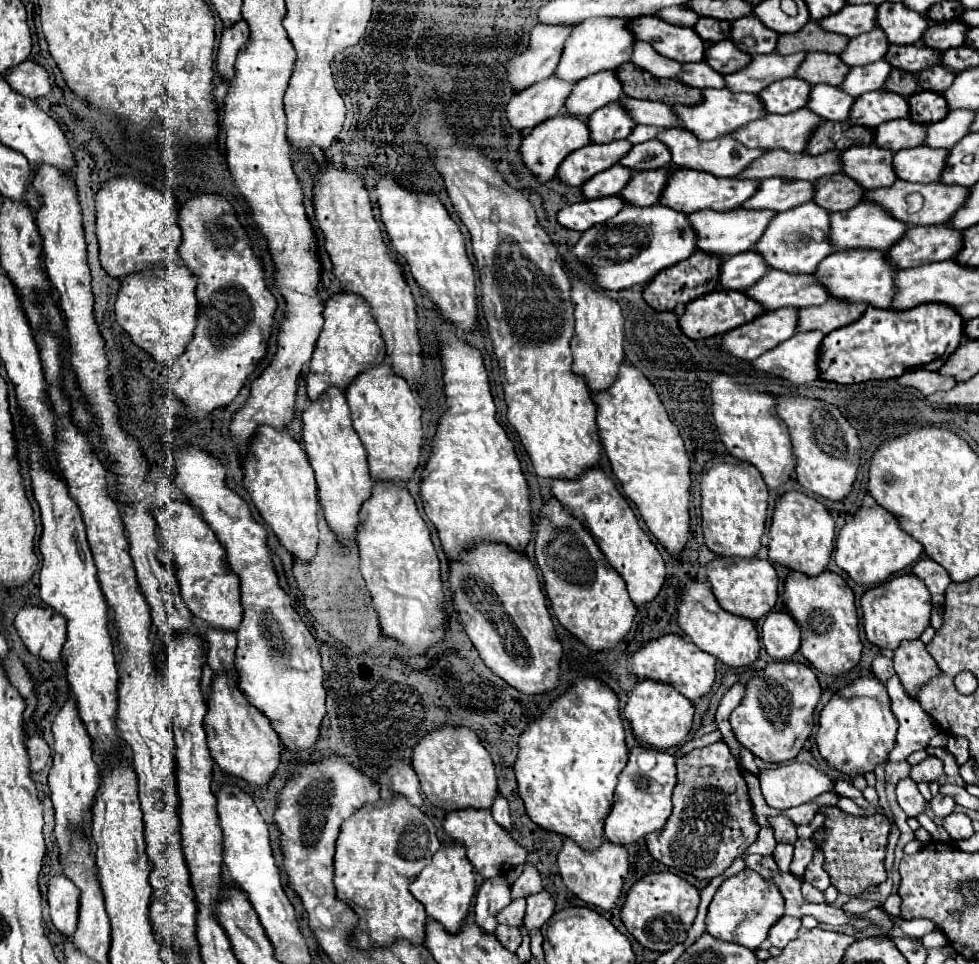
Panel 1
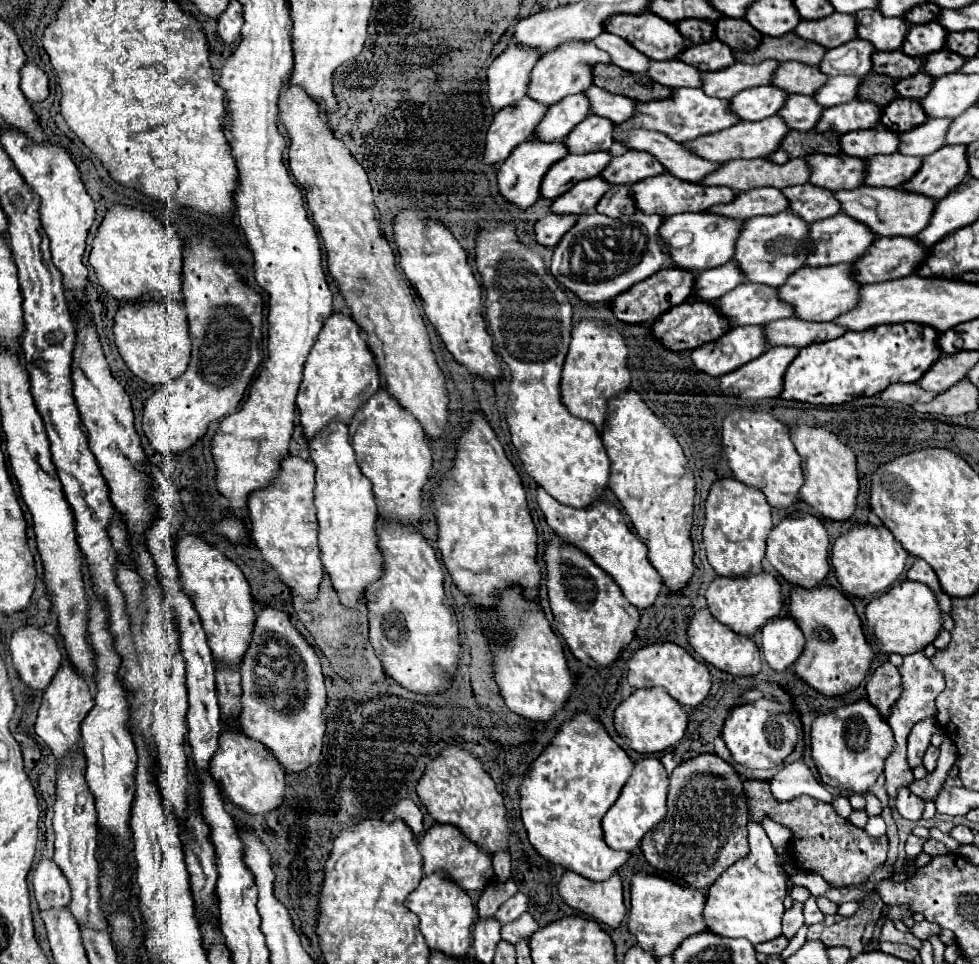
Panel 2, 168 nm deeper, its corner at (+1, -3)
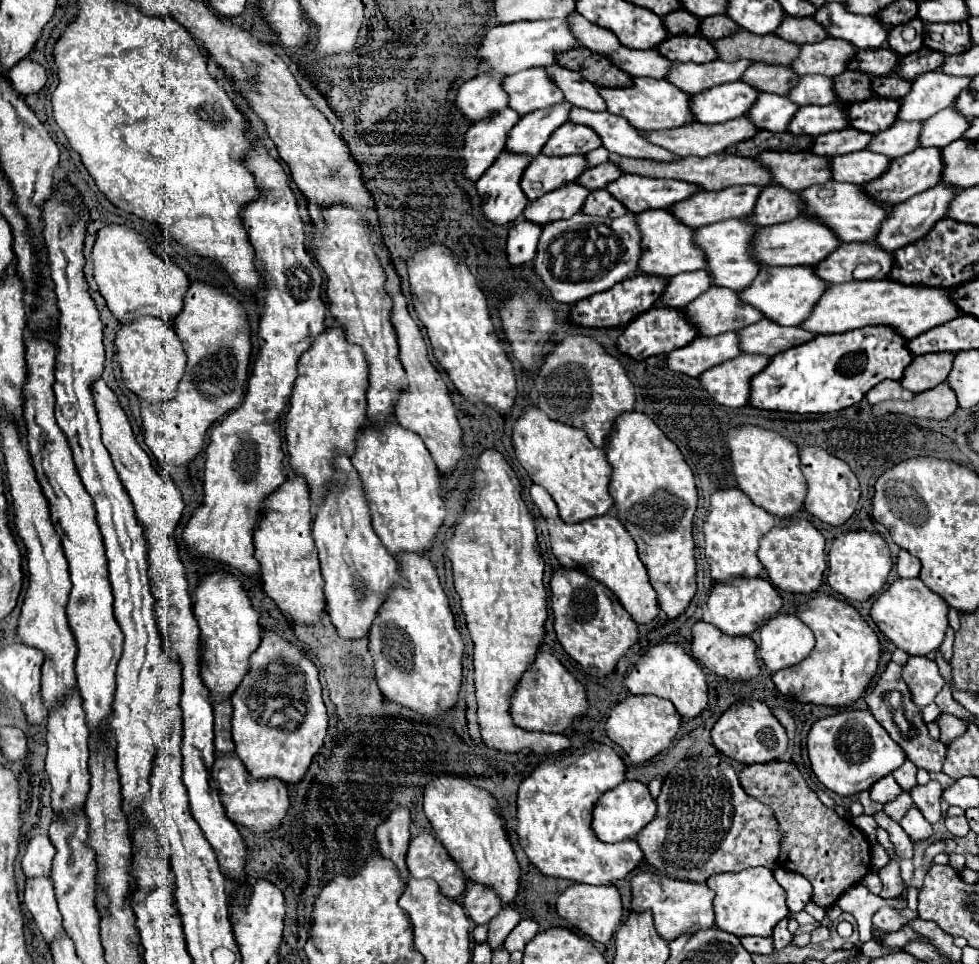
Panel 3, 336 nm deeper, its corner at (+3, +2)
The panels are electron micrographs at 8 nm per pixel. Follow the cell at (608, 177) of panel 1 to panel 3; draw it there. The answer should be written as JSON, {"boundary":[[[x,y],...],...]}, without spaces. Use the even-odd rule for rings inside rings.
{"boundary":[[[570,183],[528,203],[522,215],[526,221],[536,225],[546,225],[558,219],[570,219],[574,213],[580,211],[588,193],[590,191],[586,191],[582,185]]]}

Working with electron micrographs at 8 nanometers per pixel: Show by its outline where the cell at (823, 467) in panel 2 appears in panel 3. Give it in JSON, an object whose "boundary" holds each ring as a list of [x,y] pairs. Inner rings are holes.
{"boundary":[[[804,447],[800,451],[800,461],[802,461],[802,473],[808,483],[808,495],[804,499],[804,509],[816,519],[832,527],[844,525],[856,511],[856,505],[860,499],[860,485],[858,485],[856,475],[850,471],[846,463],[832,457],[820,447]]]}

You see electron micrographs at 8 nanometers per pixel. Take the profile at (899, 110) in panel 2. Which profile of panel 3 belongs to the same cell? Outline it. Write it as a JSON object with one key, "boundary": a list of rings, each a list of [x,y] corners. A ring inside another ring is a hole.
{"boundary":[[[866,99],[846,105],[848,127],[854,127],[864,133],[878,133],[890,127],[898,115],[898,101],[894,99]]]}

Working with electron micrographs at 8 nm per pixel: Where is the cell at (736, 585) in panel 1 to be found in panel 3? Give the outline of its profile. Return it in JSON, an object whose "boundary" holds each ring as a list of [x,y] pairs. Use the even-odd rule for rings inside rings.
{"boundary":[[[738,577],[728,583],[716,583],[712,587],[708,603],[702,607],[702,621],[712,623],[726,635],[752,635],[768,619],[772,619],[780,611],[780,607],[782,607],[782,597],[768,579]]]}

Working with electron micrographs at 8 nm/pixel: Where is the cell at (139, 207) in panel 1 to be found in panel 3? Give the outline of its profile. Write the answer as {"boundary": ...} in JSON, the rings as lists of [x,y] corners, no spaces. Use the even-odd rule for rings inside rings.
{"boundary":[[[108,225],[100,229],[96,235],[92,261],[100,295],[118,323],[132,323],[134,319],[146,315],[160,317],[170,323],[182,311],[184,293],[190,287],[186,273],[178,265],[170,265],[154,255],[140,233],[122,225]]]}

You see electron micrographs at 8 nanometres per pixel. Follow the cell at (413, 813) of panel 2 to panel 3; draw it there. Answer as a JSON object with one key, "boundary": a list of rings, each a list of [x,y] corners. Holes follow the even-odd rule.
{"boundary":[[[398,807],[396,811],[392,811],[392,815],[386,819],[386,823],[382,823],[376,829],[376,839],[378,839],[378,853],[384,859],[390,859],[400,873],[400,879],[406,883],[408,877],[408,869],[406,869],[406,849],[408,849],[408,841],[410,841],[410,811],[404,807]]]}

